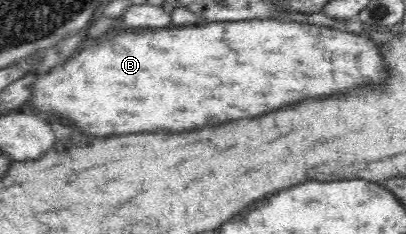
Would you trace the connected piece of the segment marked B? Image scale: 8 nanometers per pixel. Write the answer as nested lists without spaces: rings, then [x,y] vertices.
[[[253,19],[248,21],[227,21],[227,22],[205,22],[199,26],[171,26],[167,29],[161,29],[159,32],[151,30],[141,30],[145,34],[123,34],[105,40],[97,46],[89,46],[81,54],[77,54],[73,60],[67,64],[51,70],[49,74],[41,74],[37,84],[33,86],[33,96],[29,100],[29,105],[37,108],[43,114],[55,114],[55,116],[65,116],[67,120],[77,126],[81,132],[91,134],[91,136],[117,136],[117,134],[137,134],[137,132],[189,132],[205,126],[215,126],[221,122],[231,122],[231,120],[241,120],[241,118],[257,118],[261,114],[269,114],[273,110],[291,106],[295,102],[303,102],[309,98],[325,98],[325,96],[335,96],[335,94],[345,94],[353,88],[361,86],[381,86],[389,78],[389,72],[383,64],[383,54],[381,48],[368,40],[365,36],[360,36],[351,32],[342,32],[341,30],[332,30],[318,24],[309,24],[297,21],[281,21],[279,19]]]

